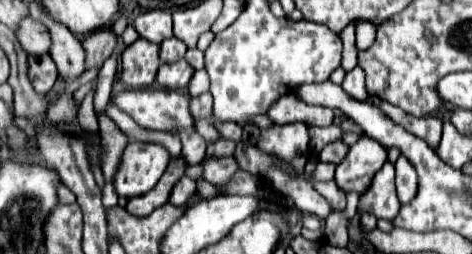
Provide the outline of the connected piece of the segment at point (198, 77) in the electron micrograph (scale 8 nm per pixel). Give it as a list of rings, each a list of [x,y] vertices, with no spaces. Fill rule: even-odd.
[[[201,68],[193,74],[193,78],[189,82],[189,94],[199,96],[199,94],[205,94],[205,92],[209,92],[209,76],[207,76],[207,70]]]

